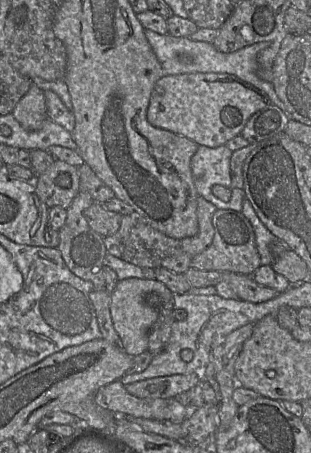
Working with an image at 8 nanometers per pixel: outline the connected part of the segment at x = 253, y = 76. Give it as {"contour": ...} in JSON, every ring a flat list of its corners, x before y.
{"contour":[[144,29,144,33,162,67,164,76,196,72,228,73,264,92,268,102,285,112,285,105,277,96,273,83,262,79,257,73,257,56,261,50,269,45,268,42,258,42,235,52,224,53,217,50,211,42,195,41,190,37,176,37,169,33,159,34,148,29]]}

